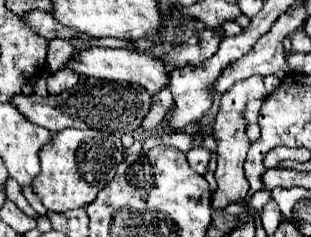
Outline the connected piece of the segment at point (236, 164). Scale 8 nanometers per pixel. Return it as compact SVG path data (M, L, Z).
M251 76L247 80L241 80L239 84L235 84L229 92L223 94L221 98L221 106L219 106L219 114L215 118L215 126L213 126L213 136L217 138L217 170L215 170L215 180L217 180L217 190L213 192L211 198L211 210L213 214L223 214L225 208L229 204L237 204L239 200L247 200L249 194L249 182L243 174L243 162L245 162L245 154L251 146L247 134L245 134L245 120L243 120L243 108L249 100L265 100L267 98L267 90L263 86L263 78L261 76Z

